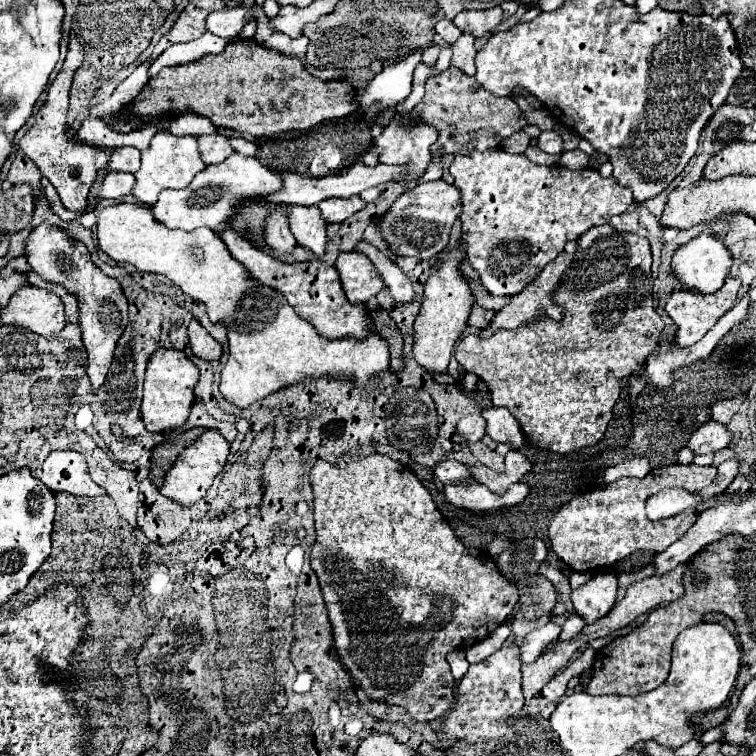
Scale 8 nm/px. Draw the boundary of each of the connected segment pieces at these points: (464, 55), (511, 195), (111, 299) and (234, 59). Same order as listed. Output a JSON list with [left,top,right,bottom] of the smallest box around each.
[[451,33,476,76],[449,149,633,295],[25,225,127,389],[121,39,359,137]]

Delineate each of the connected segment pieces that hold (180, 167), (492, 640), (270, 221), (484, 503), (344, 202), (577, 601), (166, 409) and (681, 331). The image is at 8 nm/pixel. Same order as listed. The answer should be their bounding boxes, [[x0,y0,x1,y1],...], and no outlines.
[[133,131,207,205],[467,623,511,663],[265,211,297,253],[445,481,505,511],[319,195,365,223],[571,573,617,623],[141,349,199,431],[665,277,741,345]]

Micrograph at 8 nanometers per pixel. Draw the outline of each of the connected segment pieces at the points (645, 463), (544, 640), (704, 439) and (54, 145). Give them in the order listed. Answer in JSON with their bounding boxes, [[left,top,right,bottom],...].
[[605,457,651,483],[521,621,561,663],[687,419,731,455],[19,35,97,211]]

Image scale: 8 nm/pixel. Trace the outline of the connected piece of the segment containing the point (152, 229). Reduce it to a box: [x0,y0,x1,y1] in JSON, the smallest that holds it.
[97,203,389,407]

